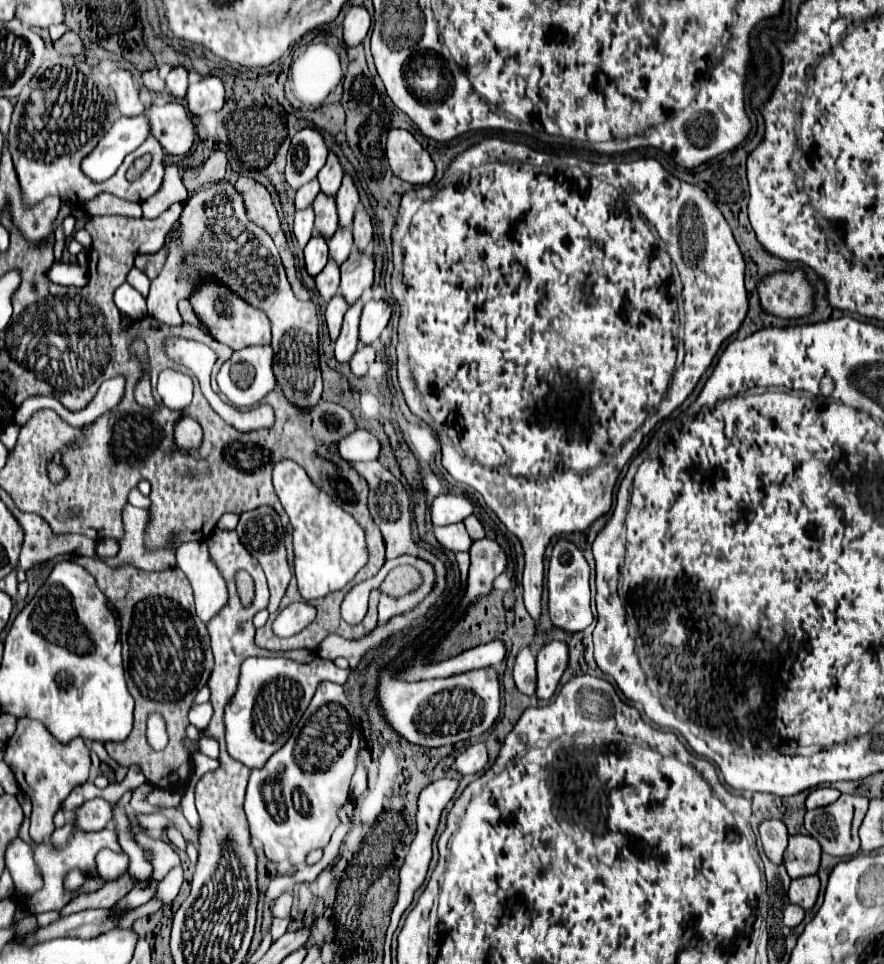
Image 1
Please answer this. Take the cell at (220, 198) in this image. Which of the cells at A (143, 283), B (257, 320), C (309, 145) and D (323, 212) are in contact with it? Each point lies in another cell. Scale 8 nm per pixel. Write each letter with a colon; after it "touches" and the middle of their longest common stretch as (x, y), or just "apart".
A: touches (149, 288)
B: touches (240, 299)
C: apart
D: apart

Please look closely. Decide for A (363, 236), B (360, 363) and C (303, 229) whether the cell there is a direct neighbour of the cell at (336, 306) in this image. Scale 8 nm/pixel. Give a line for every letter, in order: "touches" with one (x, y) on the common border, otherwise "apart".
A: apart
B: apart
C: apart

